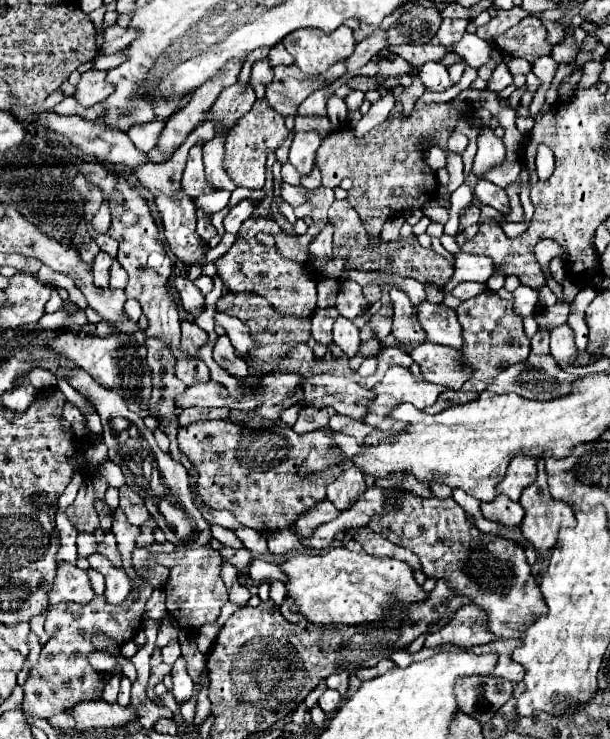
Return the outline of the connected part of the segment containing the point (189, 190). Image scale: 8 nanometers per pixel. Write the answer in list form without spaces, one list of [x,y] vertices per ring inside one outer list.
[[[196,143],[196,145],[190,149],[188,163],[186,163],[186,169],[184,169],[184,175],[182,175],[182,187],[184,187],[184,191],[186,191],[188,197],[198,197],[200,193],[206,193],[206,191],[212,191],[212,189],[214,189],[214,187],[206,181],[206,177],[204,177],[202,143]]]

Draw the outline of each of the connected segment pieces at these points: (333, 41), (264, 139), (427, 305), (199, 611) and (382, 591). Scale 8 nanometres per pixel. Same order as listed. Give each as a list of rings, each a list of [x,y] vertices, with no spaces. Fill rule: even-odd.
[[[342,25],[338,27],[334,33],[324,33],[322,29],[298,29],[294,33],[290,33],[288,37],[284,37],[282,44],[286,48],[286,51],[294,57],[294,63],[308,75],[320,75],[324,73],[330,65],[338,63],[338,61],[344,61],[346,57],[352,55],[354,51],[354,37],[352,37],[352,29]]]
[[[266,98],[256,100],[251,111],[244,115],[232,127],[226,139],[226,153],[224,153],[224,169],[228,177],[246,189],[262,189],[266,181],[266,160],[274,149],[277,149],[288,137],[284,118],[272,109]],[[248,115],[252,115],[252,122]]]
[[[422,301],[414,307],[418,315],[418,323],[428,333],[428,341],[448,345],[454,349],[462,347],[460,323],[456,319],[456,311],[446,305],[434,305],[430,301]]]
[[[178,547],[174,553],[164,555],[162,563],[170,567],[170,577],[164,585],[166,591],[166,607],[170,615],[178,621],[178,625],[190,633],[196,633],[202,625],[214,623],[220,615],[222,605],[228,601],[228,589],[220,577],[222,557],[218,551],[210,547]]]
[[[332,547],[324,555],[296,553],[288,555],[280,563],[286,573],[286,591],[298,605],[298,615],[306,617],[314,625],[326,623],[374,623],[382,621],[388,613],[388,605],[398,601],[400,605],[422,601],[428,597],[414,581],[412,569],[398,559],[372,557],[368,553],[352,553],[346,547]]]

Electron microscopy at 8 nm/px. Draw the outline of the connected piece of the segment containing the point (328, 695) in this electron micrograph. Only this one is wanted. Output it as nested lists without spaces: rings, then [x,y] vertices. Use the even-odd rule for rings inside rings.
[[[326,689],[326,693],[324,693],[324,695],[320,697],[320,701],[318,701],[318,705],[322,707],[322,711],[324,711],[328,717],[332,717],[332,715],[338,711],[340,703],[342,703],[342,695],[340,695],[338,691],[332,691],[332,689]]]

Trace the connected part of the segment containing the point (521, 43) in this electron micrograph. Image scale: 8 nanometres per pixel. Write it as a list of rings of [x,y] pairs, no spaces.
[[[524,17],[518,25],[510,27],[506,33],[494,37],[494,45],[514,57],[534,61],[536,57],[550,55],[552,43],[548,41],[548,29],[536,17]]]

